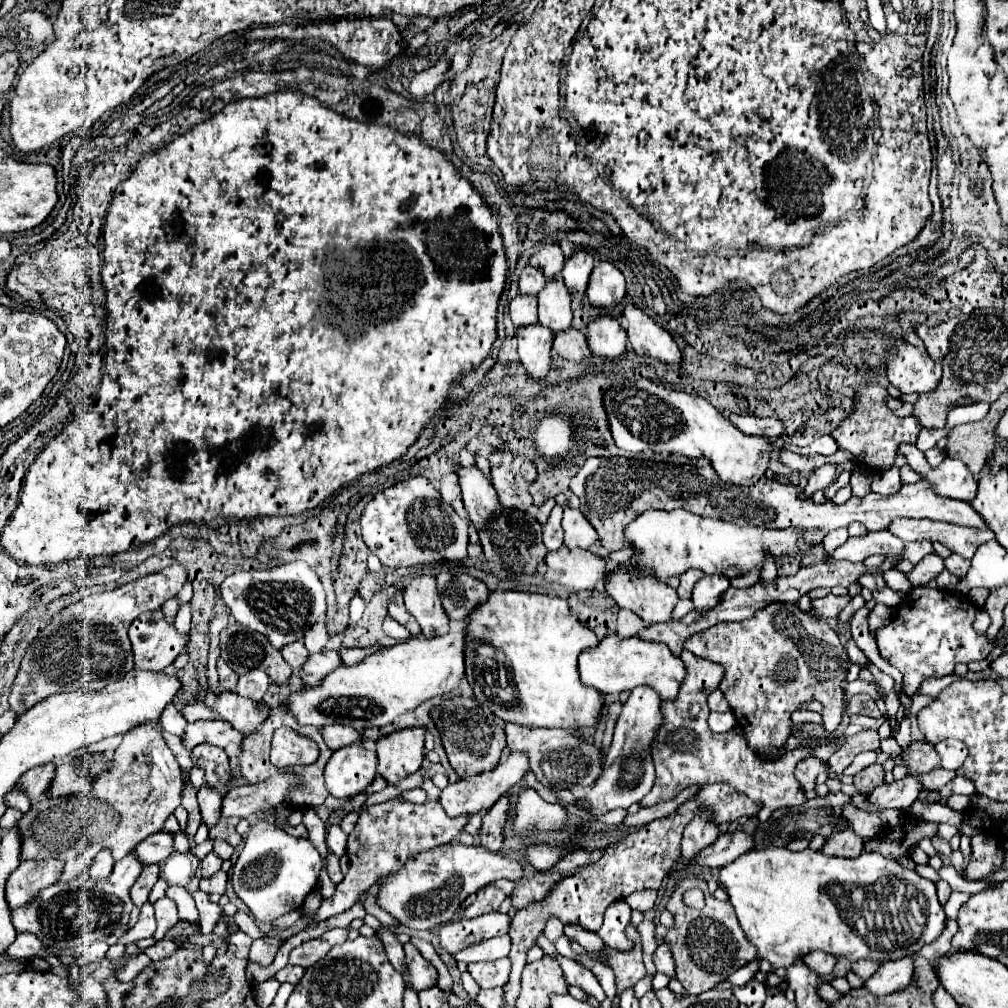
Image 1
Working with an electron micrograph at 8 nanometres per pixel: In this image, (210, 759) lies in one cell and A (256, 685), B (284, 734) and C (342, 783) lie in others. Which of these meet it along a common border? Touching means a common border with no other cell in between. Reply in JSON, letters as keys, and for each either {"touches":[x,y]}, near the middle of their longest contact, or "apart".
{"A":"apart","B":"apart","C":"apart"}

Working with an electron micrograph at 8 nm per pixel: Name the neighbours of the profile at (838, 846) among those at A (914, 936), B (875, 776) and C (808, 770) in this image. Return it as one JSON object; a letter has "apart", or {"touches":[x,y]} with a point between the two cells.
{"A":{"touches":[842,857]},"B":"apart","C":"apart"}

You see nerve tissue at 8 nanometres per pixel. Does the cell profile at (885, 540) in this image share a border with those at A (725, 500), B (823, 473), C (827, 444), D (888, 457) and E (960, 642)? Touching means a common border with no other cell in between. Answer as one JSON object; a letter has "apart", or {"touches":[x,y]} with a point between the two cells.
{"A":{"touches":[877,530]},"B":"apart","C":"apart","D":"apart","E":"apart"}

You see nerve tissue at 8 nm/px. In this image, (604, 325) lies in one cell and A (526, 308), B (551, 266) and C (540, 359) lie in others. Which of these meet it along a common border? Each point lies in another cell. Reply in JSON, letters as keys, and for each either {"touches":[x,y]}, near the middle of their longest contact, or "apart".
{"A":"apart","B":"apart","C":"apart"}

